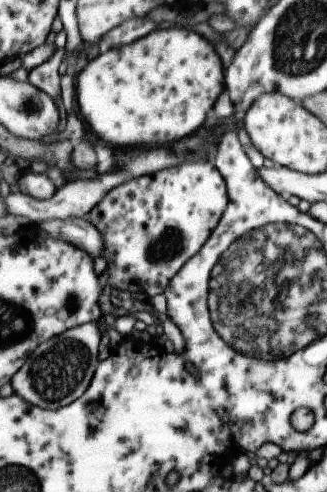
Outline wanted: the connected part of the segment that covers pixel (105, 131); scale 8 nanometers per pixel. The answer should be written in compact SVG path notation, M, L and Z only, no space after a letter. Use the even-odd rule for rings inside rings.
M171 28L154 29L140 41L99 53L84 65L76 77L73 87L75 111L80 113L86 127L111 149L142 145L152 147L178 141L194 133L204 123L208 109L224 89L224 69L212 47L192 30Z

